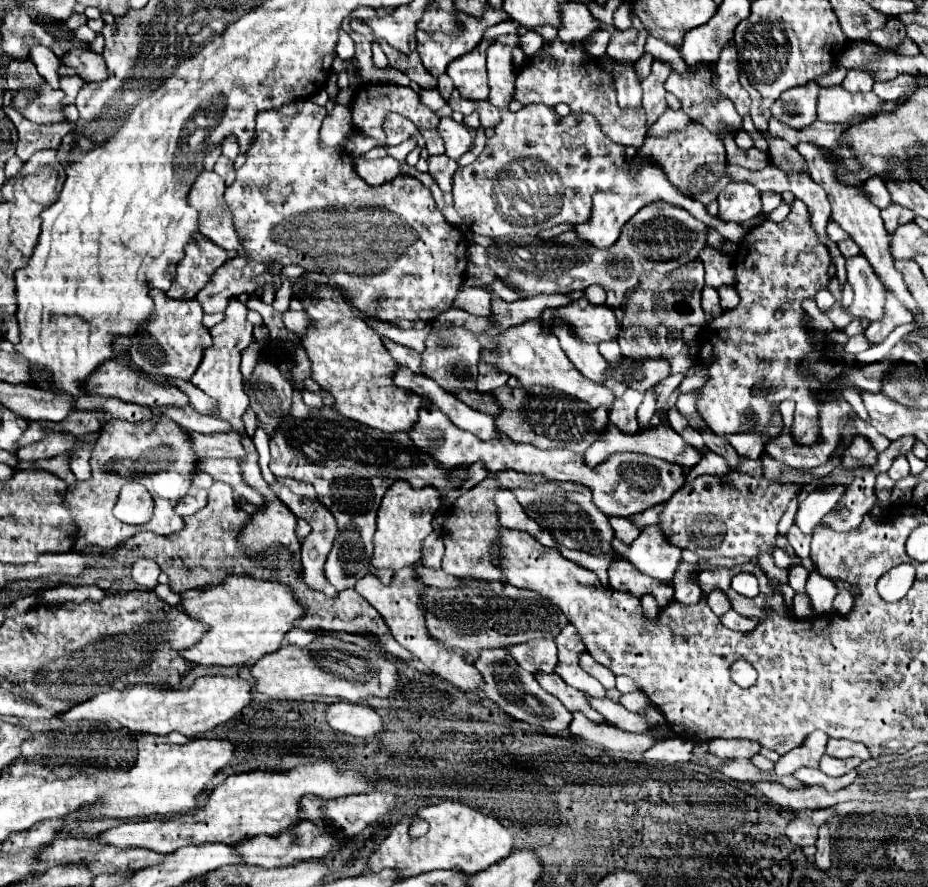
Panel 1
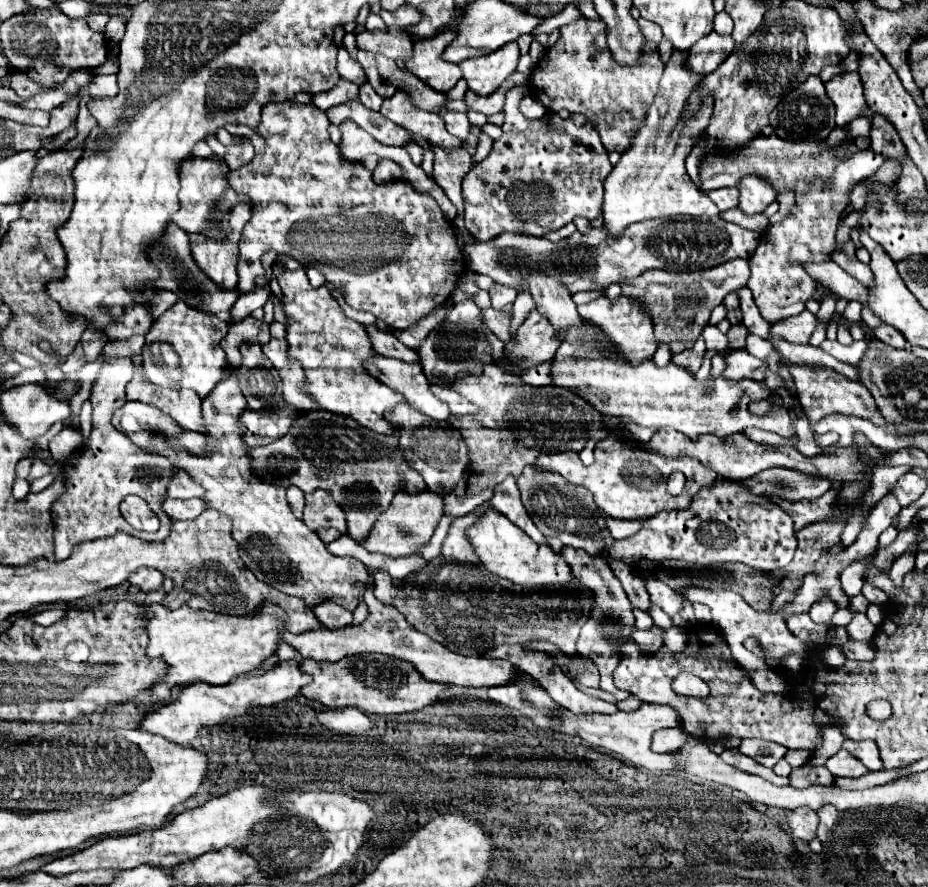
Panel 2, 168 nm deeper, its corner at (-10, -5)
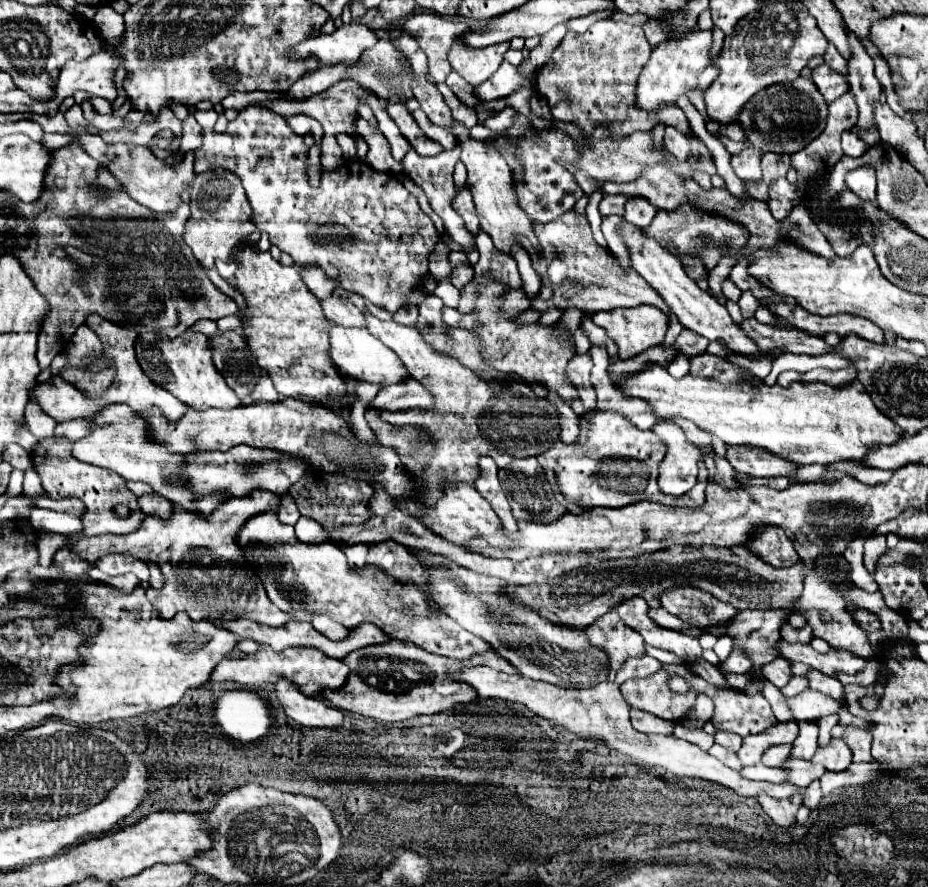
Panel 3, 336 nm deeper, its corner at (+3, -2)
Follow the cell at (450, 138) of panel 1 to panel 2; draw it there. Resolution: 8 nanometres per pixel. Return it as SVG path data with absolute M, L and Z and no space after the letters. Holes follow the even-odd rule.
M446 112L444 114L444 122L446 122L446 130L458 138L466 138L470 132L470 120L464 112Z

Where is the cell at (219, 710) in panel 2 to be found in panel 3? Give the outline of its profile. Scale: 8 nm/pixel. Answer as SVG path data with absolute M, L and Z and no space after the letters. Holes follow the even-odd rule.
M263 645L255 655L251 655L251 659L239 659L239 661L223 659L215 667L215 677L211 683L237 681L237 685L245 685L245 681L273 681L273 675L287 675L289 681L293 681L303 693L313 695L323 687L339 689L345 683L347 673L349 673L349 669L341 661L329 659L329 657L325 657L325 653L321 653L317 649L291 647L291 649L275 653L275 651L267 651L267 645Z

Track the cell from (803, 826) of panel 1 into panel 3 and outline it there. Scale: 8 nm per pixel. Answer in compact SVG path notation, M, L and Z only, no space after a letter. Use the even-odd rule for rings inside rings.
M759 795L757 801L761 803L763 811L773 819L773 823L777 827L787 829L787 827L791 827L795 823L795 815L797 815L797 811L801 807L803 797L795 795L791 799L771 799L767 795Z

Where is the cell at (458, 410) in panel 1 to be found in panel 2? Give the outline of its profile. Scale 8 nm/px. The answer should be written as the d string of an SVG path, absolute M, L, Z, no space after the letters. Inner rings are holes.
M374 354L364 364L364 370L368 370L368 374L386 384L390 390L402 394L410 408L422 412L434 422L444 422L450 416L446 402L438 400L430 392L430 382L422 372L420 364L408 364L396 358L384 358L380 354Z

